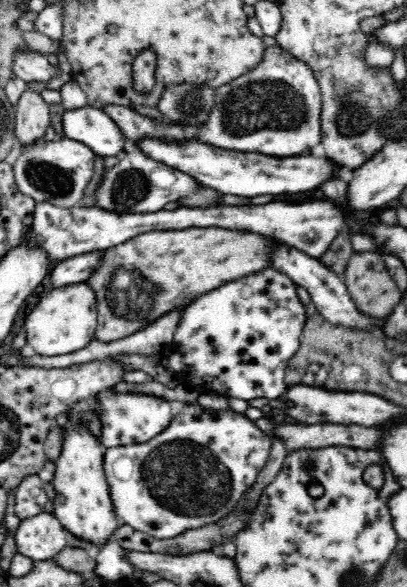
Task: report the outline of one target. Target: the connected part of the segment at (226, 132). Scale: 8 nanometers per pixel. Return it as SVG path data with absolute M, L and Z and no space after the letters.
M279 44L266 46L261 59L249 71L215 89L213 103L208 109L208 116L204 122L197 120L185 123L179 120L169 120L164 116L161 116L159 120L159 118L141 114L135 109L117 105L107 105L103 110L117 122L130 143L143 141L143 139L162 139L163 141L176 141L179 144L198 141L217 149L259 153L275 158L307 154L321 143L322 91L315 78L315 72L307 62L301 61Z

